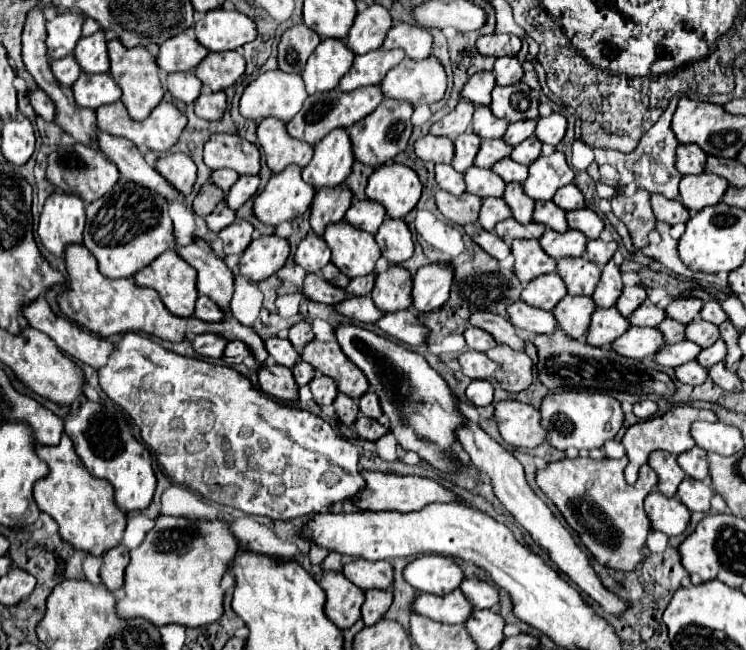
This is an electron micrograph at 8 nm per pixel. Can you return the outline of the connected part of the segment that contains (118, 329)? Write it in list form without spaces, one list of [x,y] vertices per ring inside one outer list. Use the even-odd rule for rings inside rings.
[[[77,243],[75,247],[67,247],[63,259],[67,265],[69,285],[63,293],[57,295],[57,303],[59,303],[59,309],[63,315],[67,315],[71,321],[79,323],[87,331],[101,335],[101,337],[111,337],[111,335],[127,333],[127,331],[139,331],[139,333],[155,335],[165,341],[181,341],[181,339],[185,339],[185,333],[195,333],[195,335],[217,333],[229,341],[243,341],[251,349],[251,355],[257,361],[257,367],[263,367],[267,363],[269,355],[263,347],[261,337],[253,329],[241,325],[237,319],[229,317],[219,323],[199,323],[191,317],[189,319],[175,317],[167,311],[167,307],[159,299],[159,293],[155,293],[153,289],[139,287],[133,279],[107,279],[107,277],[103,277],[97,269],[95,257],[91,255],[91,251],[87,251],[85,245]]]

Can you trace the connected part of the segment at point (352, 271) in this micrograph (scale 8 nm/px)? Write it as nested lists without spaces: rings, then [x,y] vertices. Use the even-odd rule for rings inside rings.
[[[343,221],[335,223],[335,227],[327,227],[323,239],[333,253],[331,263],[349,279],[363,277],[375,271],[375,263],[381,257],[381,251],[373,235],[355,231],[355,227]]]

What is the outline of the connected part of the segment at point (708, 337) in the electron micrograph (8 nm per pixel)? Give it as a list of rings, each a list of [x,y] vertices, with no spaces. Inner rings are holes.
[[[703,319],[699,321],[693,321],[687,325],[685,329],[685,339],[697,343],[699,347],[709,347],[711,343],[715,343],[719,339],[719,329],[713,325],[713,323],[707,323]]]

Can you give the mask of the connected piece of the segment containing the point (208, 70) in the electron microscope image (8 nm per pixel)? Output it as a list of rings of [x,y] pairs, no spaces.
[[[221,51],[221,53],[209,53],[203,63],[195,69],[197,77],[203,81],[205,87],[211,91],[223,91],[243,75],[245,71],[245,59],[237,51]]]

